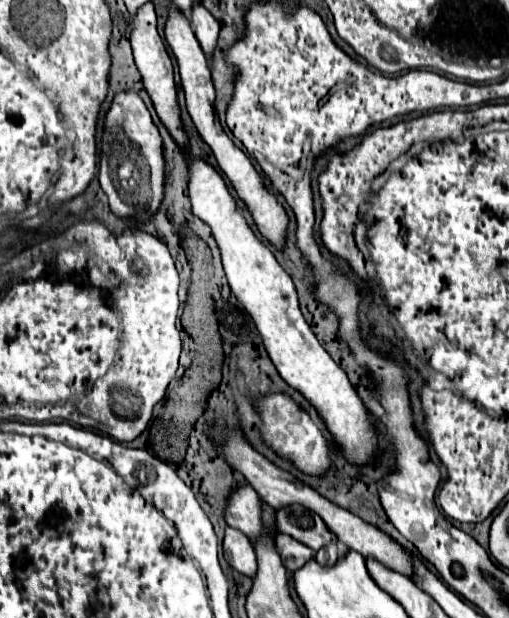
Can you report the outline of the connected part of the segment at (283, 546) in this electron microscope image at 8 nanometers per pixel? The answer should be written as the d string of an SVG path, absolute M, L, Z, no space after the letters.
M285 534L277 536L275 544L277 544L277 550L281 554L285 568L291 570L291 572L295 572L297 568L303 568L317 554L313 548L309 548L309 546L301 544L299 540L293 540L291 536L285 536Z

